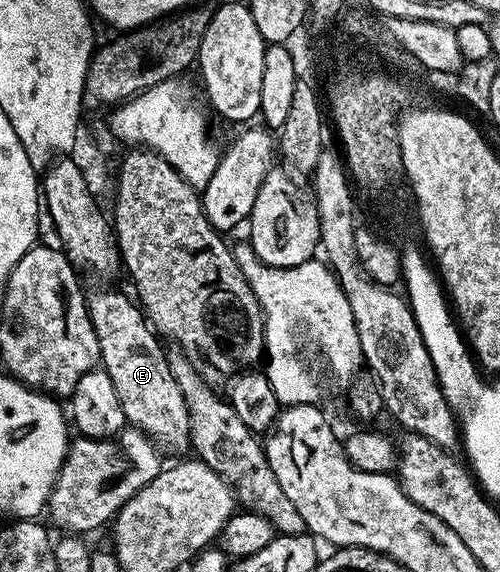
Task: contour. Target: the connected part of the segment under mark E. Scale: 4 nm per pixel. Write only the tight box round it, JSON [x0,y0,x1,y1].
[87,287,188,451]

